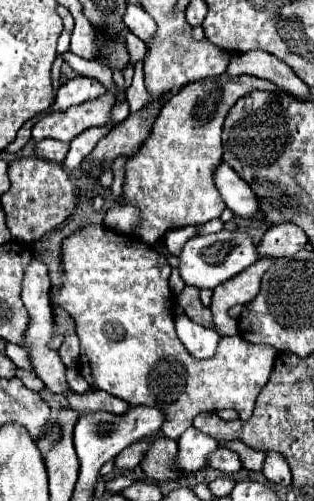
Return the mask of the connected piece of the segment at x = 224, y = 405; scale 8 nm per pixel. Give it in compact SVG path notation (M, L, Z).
M87 225L71 233L61 245L61 263L65 279L53 303L65 309L77 321L77 333L81 339L81 375L83 379L97 389L109 391L111 395L127 401L131 407L151 405L165 411L165 423L161 431L167 439L177 441L179 435L193 425L195 415L235 409L239 419L245 421L245 367L257 367L257 391L269 381L273 361L277 351L269 345L253 345L239 335L221 337L217 355L213 359L195 359L177 339L175 321L171 315L171 290L168 279L171 265L159 257L159 253L145 243L135 241L129 235L115 233L105 225Z

